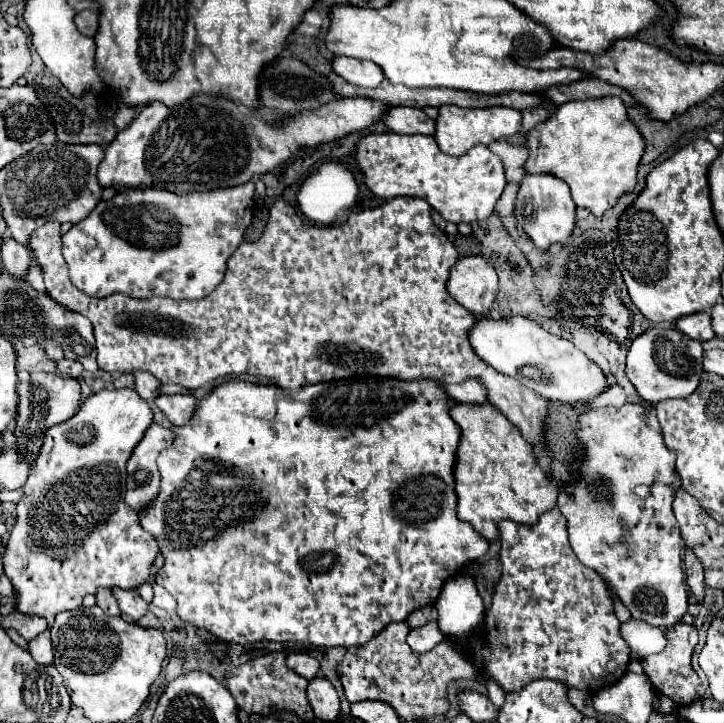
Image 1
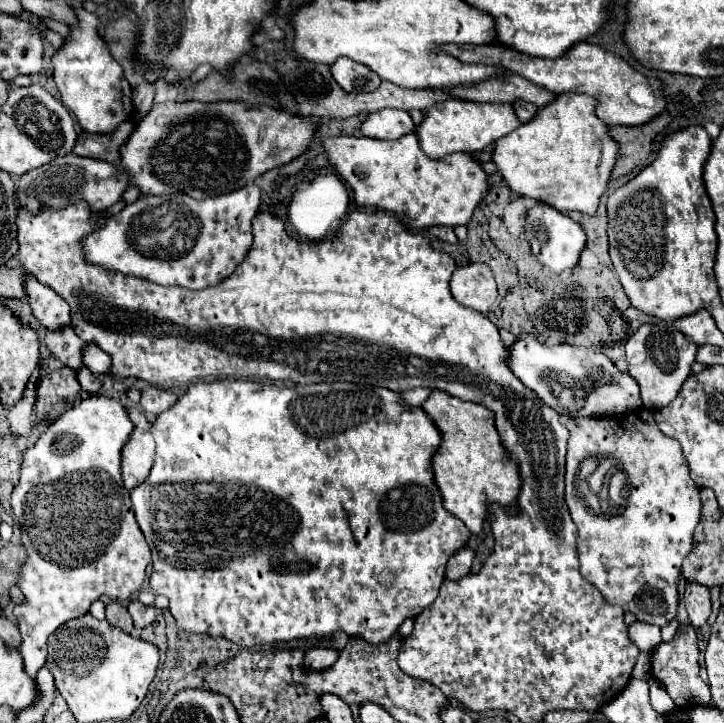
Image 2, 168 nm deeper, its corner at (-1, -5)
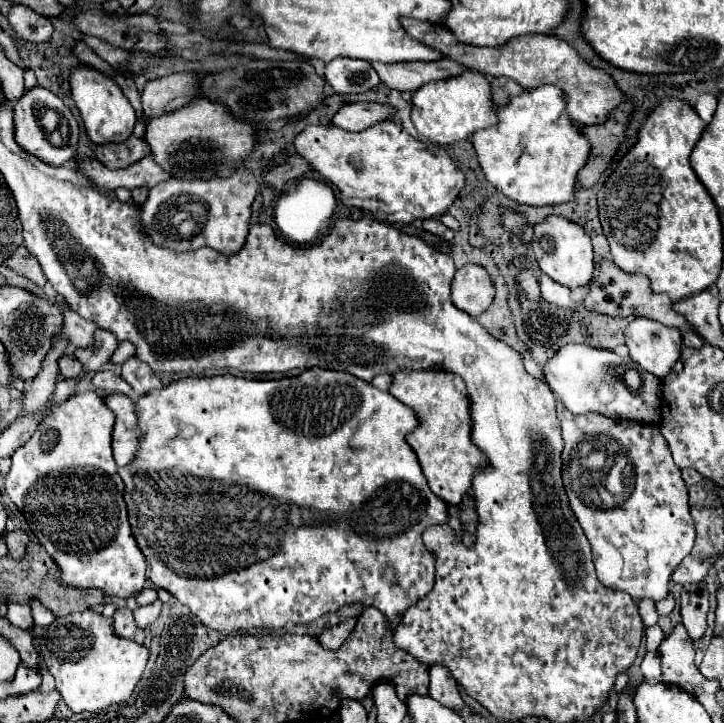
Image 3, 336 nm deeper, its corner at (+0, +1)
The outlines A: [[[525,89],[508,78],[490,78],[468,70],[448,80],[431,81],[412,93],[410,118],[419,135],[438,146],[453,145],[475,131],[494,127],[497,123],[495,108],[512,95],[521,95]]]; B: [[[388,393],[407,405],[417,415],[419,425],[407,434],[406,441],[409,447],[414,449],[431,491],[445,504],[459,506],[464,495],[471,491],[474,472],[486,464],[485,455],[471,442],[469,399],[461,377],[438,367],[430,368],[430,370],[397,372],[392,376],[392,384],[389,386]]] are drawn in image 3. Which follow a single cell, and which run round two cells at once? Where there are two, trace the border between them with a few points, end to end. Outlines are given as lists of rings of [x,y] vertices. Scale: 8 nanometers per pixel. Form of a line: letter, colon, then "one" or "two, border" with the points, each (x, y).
A: two, border (489, 77), (487, 80), (490, 89), (490, 99), (495, 106)
B: one

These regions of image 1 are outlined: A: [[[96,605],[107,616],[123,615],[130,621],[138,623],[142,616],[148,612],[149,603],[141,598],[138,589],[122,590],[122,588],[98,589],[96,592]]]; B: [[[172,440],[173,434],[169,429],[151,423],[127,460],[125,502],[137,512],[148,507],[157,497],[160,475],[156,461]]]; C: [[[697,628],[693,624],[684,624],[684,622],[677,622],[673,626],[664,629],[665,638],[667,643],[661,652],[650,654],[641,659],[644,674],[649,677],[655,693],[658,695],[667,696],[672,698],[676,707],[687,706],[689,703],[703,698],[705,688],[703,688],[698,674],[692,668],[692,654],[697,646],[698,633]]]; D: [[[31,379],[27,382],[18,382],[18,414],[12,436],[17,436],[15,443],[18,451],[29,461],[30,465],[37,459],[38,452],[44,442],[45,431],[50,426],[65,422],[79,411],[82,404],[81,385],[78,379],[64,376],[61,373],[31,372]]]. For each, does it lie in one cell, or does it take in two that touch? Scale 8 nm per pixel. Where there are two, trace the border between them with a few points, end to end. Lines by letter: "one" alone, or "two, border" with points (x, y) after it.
A: two, border (112, 589), (111, 593), (122, 614)
B: one
C: one
D: one

